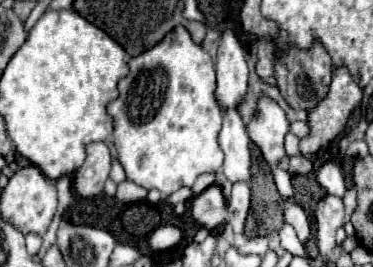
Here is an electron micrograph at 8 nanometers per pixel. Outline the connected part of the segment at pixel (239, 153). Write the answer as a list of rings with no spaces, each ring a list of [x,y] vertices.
[[[228,108],[224,112],[224,124],[218,134],[218,142],[226,156],[224,176],[230,182],[250,180],[250,138],[236,108]]]

